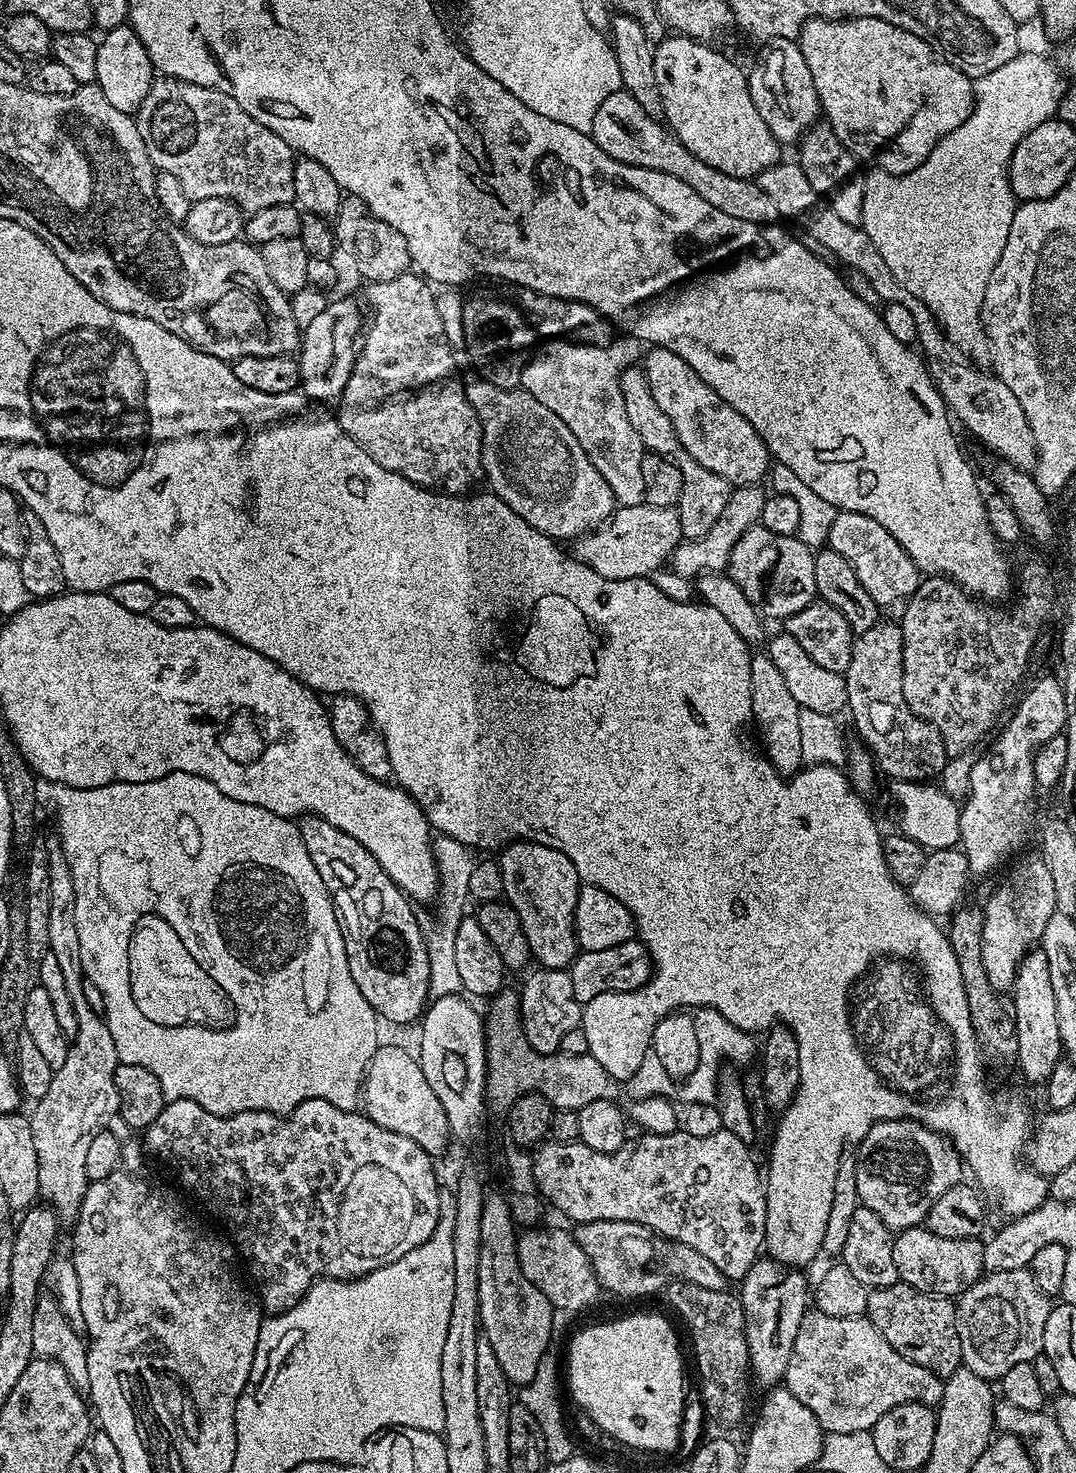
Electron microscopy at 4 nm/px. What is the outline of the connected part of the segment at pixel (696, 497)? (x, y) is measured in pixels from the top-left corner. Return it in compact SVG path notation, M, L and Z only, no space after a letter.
M633 366L620 376L622 386L622 402L626 402L626 416L630 418L630 426L638 430L638 438L644 444L645 449L678 466L682 474L682 494L678 501L680 513L680 525L682 526L682 537L684 540L697 540L722 518L722 510L726 510L726 502L730 502L730 494L733 485L726 482L726 478L718 478L718 474L710 474L706 466L698 466L694 458L678 442L678 434L674 434L674 422L666 418L666 414L659 408L658 402L654 402L654 394L650 394L650 382L646 382L643 367Z

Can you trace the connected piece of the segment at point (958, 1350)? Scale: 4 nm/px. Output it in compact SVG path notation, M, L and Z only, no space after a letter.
M897 1282L890 1285L894 1290L894 1310L880 1312L874 1310L874 1316L866 1316L868 1321L910 1362L926 1366L936 1376L947 1378L961 1367L962 1342L958 1338L956 1325L957 1305L947 1296L935 1296L929 1292L920 1292L909 1284Z

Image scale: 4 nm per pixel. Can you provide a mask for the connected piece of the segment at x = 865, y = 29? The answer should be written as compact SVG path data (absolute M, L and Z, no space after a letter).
M861 16L843 20L813 18L802 26L798 43L814 78L814 90L818 90L823 119L842 146L850 149L857 161L872 164L868 166L873 169L901 176L922 166L942 138L970 118L974 97L969 76L950 66L925 40L890 22Z

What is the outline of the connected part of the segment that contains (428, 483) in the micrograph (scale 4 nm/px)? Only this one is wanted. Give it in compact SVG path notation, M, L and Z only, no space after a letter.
M409 270L398 278L372 282L367 287L372 321L369 324L367 321L356 354L356 365L338 405L342 430L354 438L354 442L358 442L358 446L378 462L378 466L394 474L402 474L402 478L414 482L419 488L430 488L445 496L471 493L468 491L485 479L482 426L478 414L467 401L461 377L456 377L458 365L442 330L433 285Z

